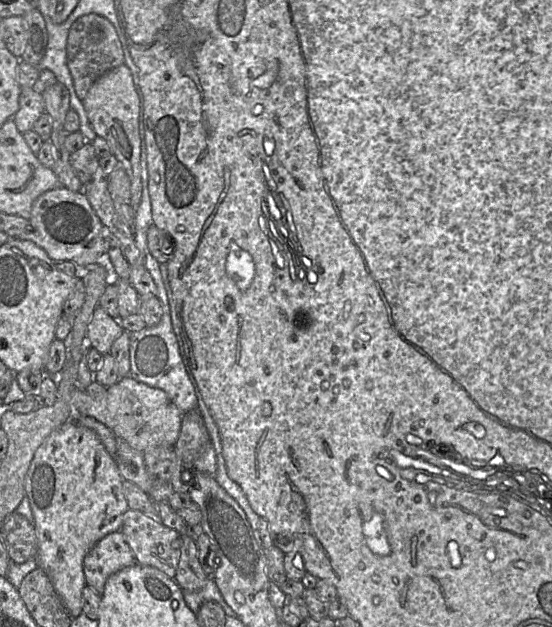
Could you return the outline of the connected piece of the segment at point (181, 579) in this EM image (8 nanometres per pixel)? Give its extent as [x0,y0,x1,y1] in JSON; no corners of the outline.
[173,533,208,592]

